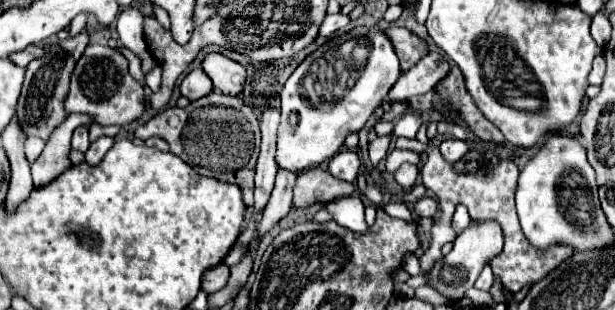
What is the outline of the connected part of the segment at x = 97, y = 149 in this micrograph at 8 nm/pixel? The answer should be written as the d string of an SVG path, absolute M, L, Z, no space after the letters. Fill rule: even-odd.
M101 136L101 138L97 138L95 142L91 142L91 146L89 146L89 150L85 152L85 162L89 164L89 166L97 166L101 160L103 160L103 156L107 154L107 150L113 146L113 138L109 138L109 136Z

